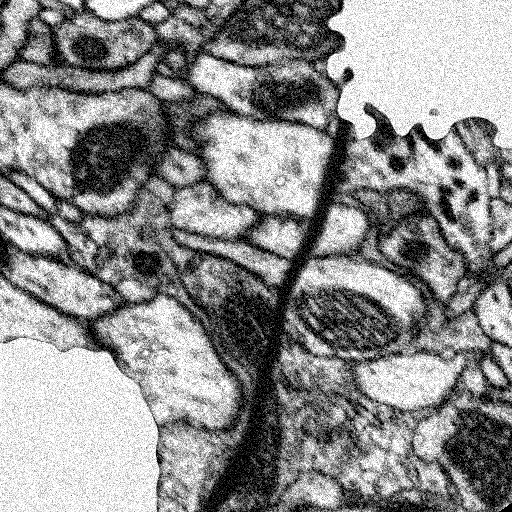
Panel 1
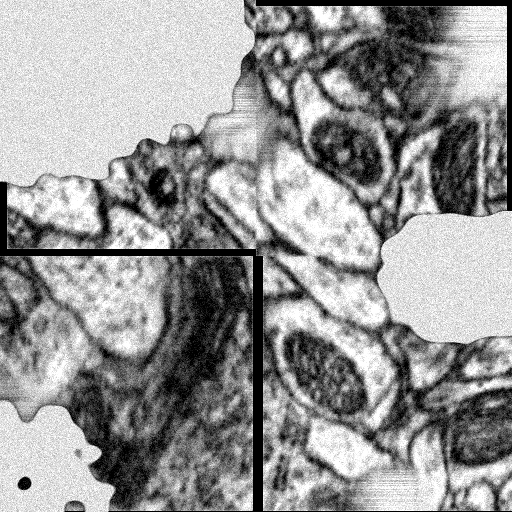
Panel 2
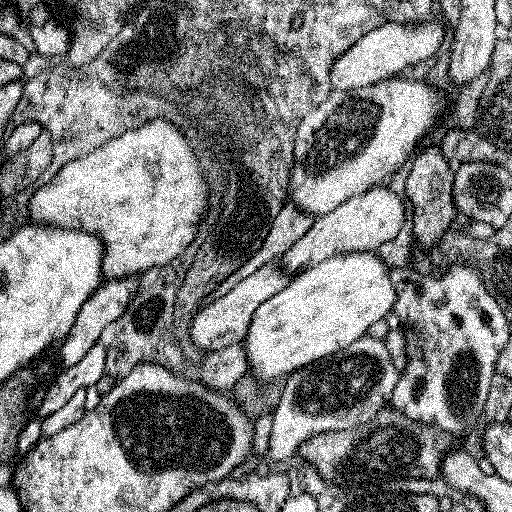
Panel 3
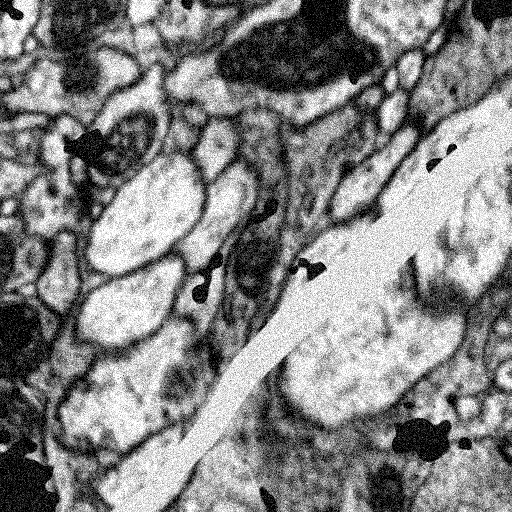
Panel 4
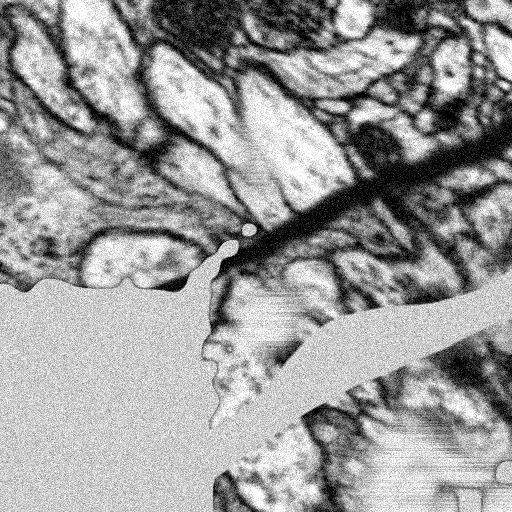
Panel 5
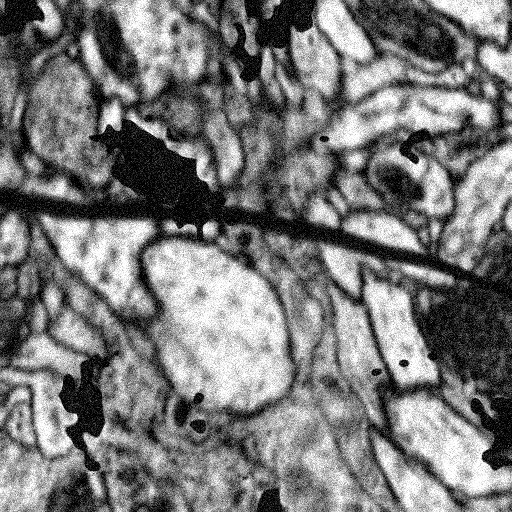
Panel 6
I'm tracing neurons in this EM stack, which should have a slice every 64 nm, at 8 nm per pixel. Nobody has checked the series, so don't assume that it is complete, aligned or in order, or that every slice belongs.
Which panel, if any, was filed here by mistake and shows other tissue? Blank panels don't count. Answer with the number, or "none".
none

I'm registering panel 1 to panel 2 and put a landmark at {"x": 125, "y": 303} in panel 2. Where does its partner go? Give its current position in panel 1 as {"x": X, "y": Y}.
{"x": 204, "y": 382}

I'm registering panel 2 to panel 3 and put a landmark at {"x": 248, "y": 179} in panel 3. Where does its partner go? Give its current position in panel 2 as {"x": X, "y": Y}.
{"x": 223, "y": 331}

